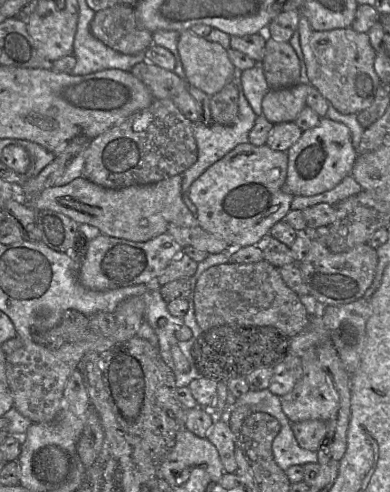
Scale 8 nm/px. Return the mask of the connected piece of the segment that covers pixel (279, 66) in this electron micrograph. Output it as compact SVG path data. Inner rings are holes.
M267 37L262 64L270 89L288 88L301 82L299 59L289 42Z

